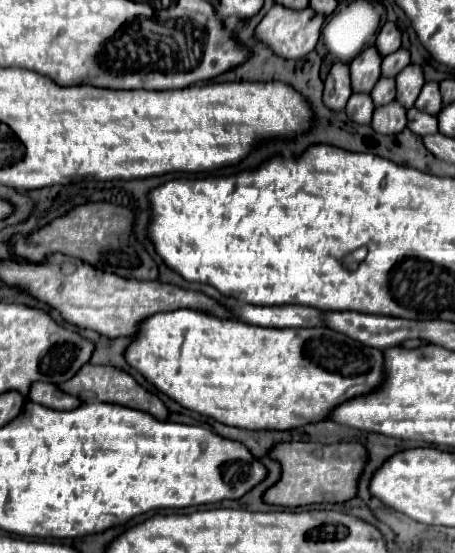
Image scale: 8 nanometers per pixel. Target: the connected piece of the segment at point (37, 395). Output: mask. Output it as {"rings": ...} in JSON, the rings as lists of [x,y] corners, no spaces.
{"rings":[[[33,383],[31,391],[29,391],[29,399],[39,405],[45,405],[49,409],[57,409],[57,411],[71,411],[81,405],[81,401],[77,397],[63,393],[53,383]]]}

